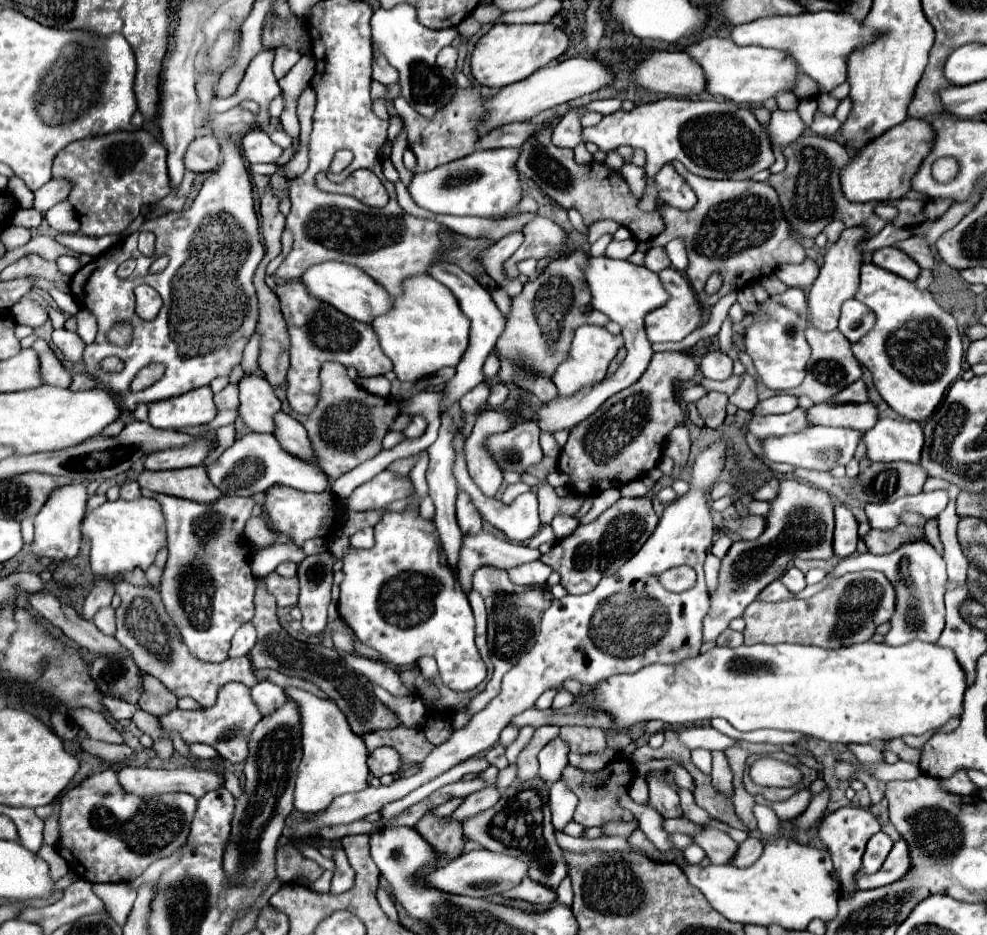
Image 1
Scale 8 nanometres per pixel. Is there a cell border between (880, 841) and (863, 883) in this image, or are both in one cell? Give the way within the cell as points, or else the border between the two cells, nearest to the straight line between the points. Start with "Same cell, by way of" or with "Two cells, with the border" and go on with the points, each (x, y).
Two cells, with the border (865, 872), (876, 874), (880, 870), (888, 853), (892, 850), (893, 843)

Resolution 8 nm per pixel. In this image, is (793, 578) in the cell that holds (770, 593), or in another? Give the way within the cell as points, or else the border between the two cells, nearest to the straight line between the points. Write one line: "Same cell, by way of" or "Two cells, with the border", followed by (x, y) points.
Two cells, with the border (779, 580), (789, 590), (791, 590), (793, 594), (795, 594)

